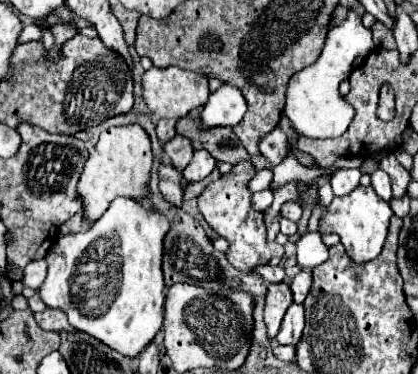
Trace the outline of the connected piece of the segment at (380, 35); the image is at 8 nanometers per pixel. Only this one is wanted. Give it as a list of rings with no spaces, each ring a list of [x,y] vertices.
[[[375,22],[373,28],[371,28],[371,32],[373,32],[373,42],[375,42],[377,46],[383,46],[383,48],[387,48],[387,50],[397,48],[397,46],[395,46],[393,32],[387,30],[387,26],[383,26],[381,22]]]

